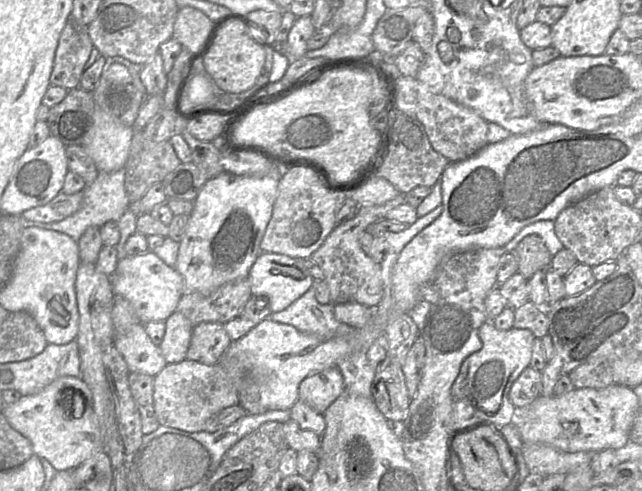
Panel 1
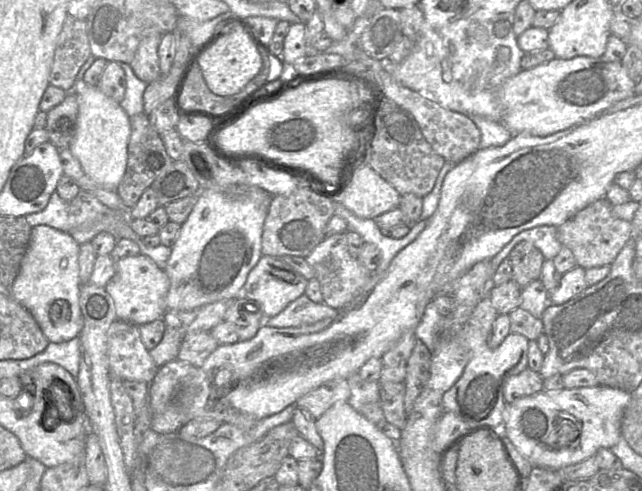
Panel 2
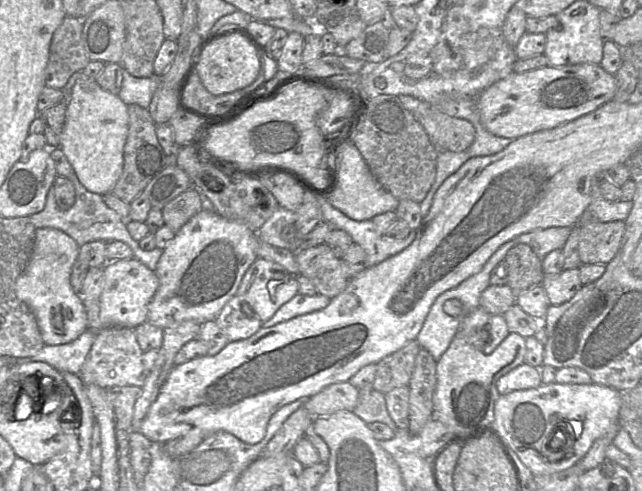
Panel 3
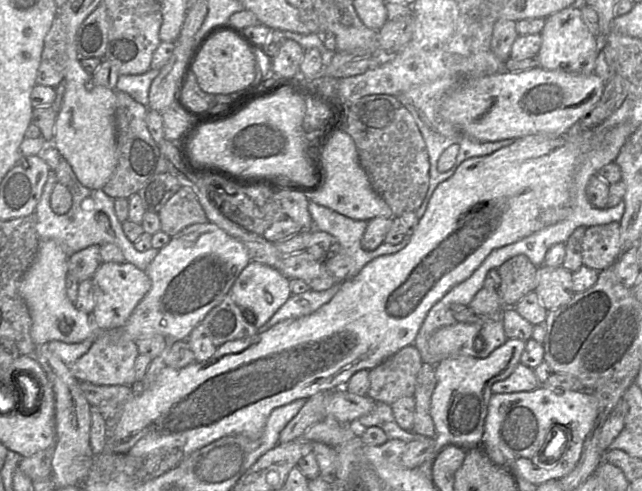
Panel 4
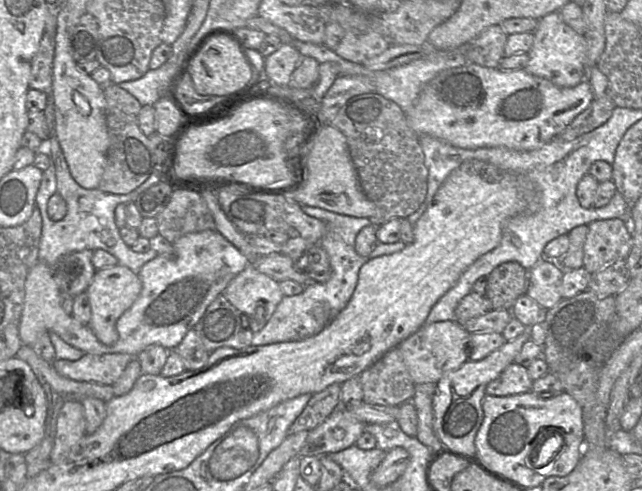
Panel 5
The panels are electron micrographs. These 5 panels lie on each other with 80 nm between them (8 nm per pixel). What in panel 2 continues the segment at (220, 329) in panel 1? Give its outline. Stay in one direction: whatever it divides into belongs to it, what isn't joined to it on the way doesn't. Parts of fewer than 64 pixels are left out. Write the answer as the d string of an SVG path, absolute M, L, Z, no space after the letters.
M193 331L185 334L177 359L200 367L218 346L218 342L209 331Z

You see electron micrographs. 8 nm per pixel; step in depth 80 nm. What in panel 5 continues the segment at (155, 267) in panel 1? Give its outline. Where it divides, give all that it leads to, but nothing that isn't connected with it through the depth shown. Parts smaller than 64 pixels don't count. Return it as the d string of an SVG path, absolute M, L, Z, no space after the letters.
M117 264L96 270L90 285L86 289L91 306L91 318L88 326L104 344L111 345L118 339L116 323L139 297L142 283L137 273L128 267Z

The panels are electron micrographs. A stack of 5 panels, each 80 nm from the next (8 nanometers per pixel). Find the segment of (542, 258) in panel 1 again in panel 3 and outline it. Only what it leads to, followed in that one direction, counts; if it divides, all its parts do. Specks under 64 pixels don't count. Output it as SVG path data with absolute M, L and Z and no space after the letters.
M518 244L507 253L507 285L516 297L542 283L544 273L542 259L527 244Z

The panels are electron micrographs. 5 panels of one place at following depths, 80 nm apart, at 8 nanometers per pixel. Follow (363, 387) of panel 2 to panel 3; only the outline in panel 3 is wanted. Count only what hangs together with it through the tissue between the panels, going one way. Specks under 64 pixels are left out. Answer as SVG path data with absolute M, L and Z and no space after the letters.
M373 386L359 389L358 402L353 412L367 424L382 422L395 432L399 430L388 412L385 395Z

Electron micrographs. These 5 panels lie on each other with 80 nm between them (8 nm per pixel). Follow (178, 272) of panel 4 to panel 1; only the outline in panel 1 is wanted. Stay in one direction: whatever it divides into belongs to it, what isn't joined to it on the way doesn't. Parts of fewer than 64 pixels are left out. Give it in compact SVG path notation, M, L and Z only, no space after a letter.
M226 171L205 182L194 200L174 266L183 278L185 293L208 294L226 283L247 278L261 253L261 239L272 215L279 182L280 178L272 176L237 176Z

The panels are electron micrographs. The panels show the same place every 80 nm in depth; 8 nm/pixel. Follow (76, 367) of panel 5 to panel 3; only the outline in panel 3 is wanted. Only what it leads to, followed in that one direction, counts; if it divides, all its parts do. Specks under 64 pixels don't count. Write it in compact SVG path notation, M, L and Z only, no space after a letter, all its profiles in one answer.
M123 326L104 327L96 333L95 341L78 375L85 385L95 384L102 388L142 387L148 374L142 361L143 353L133 328Z

